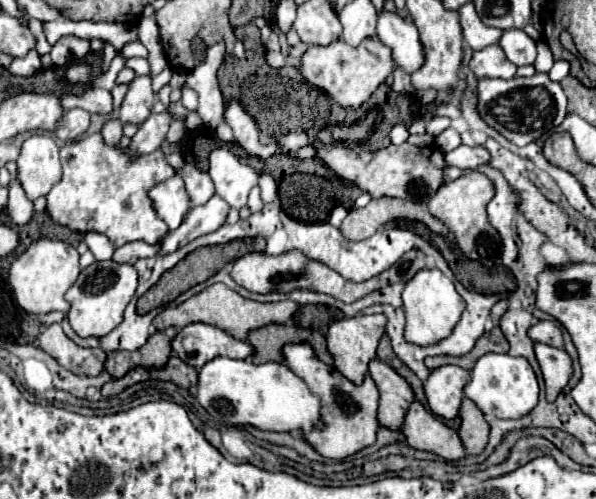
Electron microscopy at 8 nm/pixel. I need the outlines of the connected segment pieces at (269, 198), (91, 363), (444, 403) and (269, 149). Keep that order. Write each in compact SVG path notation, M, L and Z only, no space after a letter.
M261 174L258 180L258 186L261 188L261 198L263 198L264 205L273 203L274 201L281 201L278 195L278 183L275 181L273 176L269 174Z
M59 324L43 328L37 338L37 346L53 356L63 368L69 368L77 374L97 376L105 368L107 354L101 348L79 348L77 344L73 344L73 340L65 336Z
M441 366L431 372L425 382L425 396L433 414L441 418L455 418L463 402L463 386L471 374L459 366Z
M231 98L229 104L225 106L225 120L233 128L235 142L245 148L249 154L259 156L259 158L269 158L278 153L281 148L279 143L263 145L258 142L258 128L254 120L241 106L239 100Z

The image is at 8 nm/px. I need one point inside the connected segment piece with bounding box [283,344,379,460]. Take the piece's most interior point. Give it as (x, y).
(350, 412)

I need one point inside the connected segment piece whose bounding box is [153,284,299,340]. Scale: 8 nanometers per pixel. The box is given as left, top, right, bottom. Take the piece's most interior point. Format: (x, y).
(219, 306)

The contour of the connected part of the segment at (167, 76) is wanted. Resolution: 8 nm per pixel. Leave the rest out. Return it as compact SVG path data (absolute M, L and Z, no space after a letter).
M167 66L160 74L152 79L152 87L154 92L158 93L162 87L169 83L172 78L172 69Z

